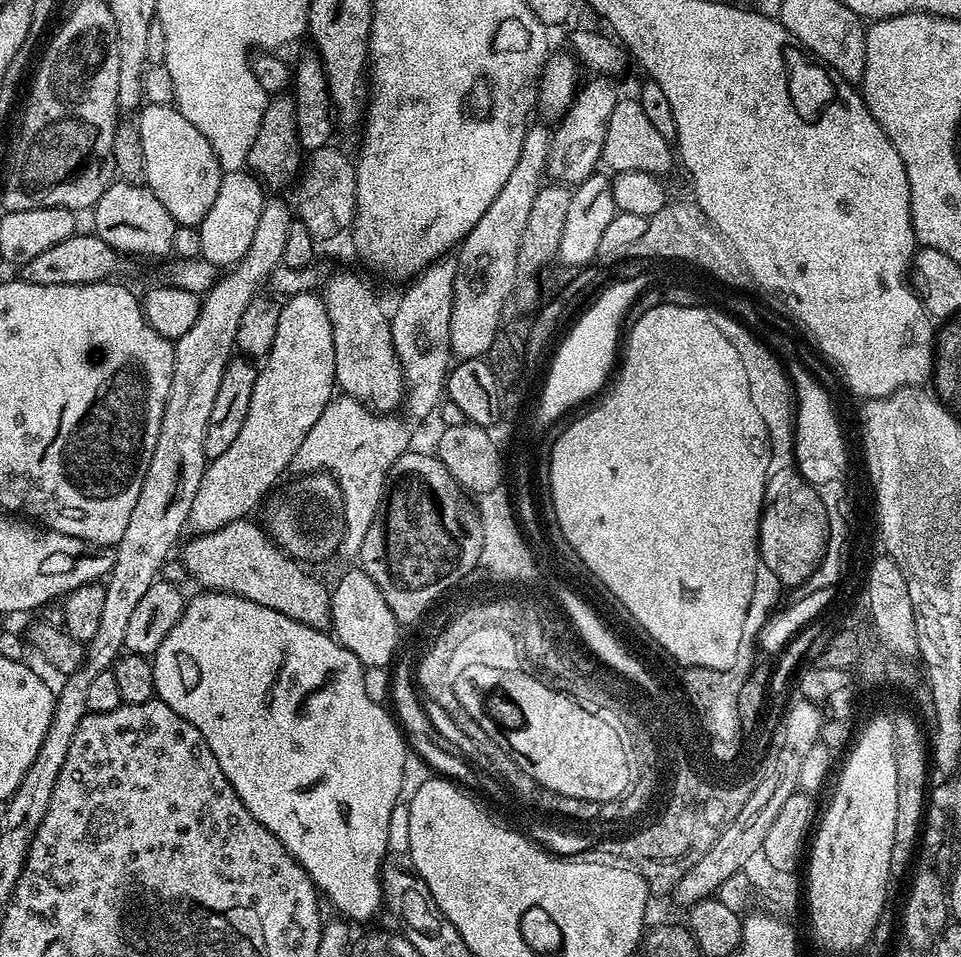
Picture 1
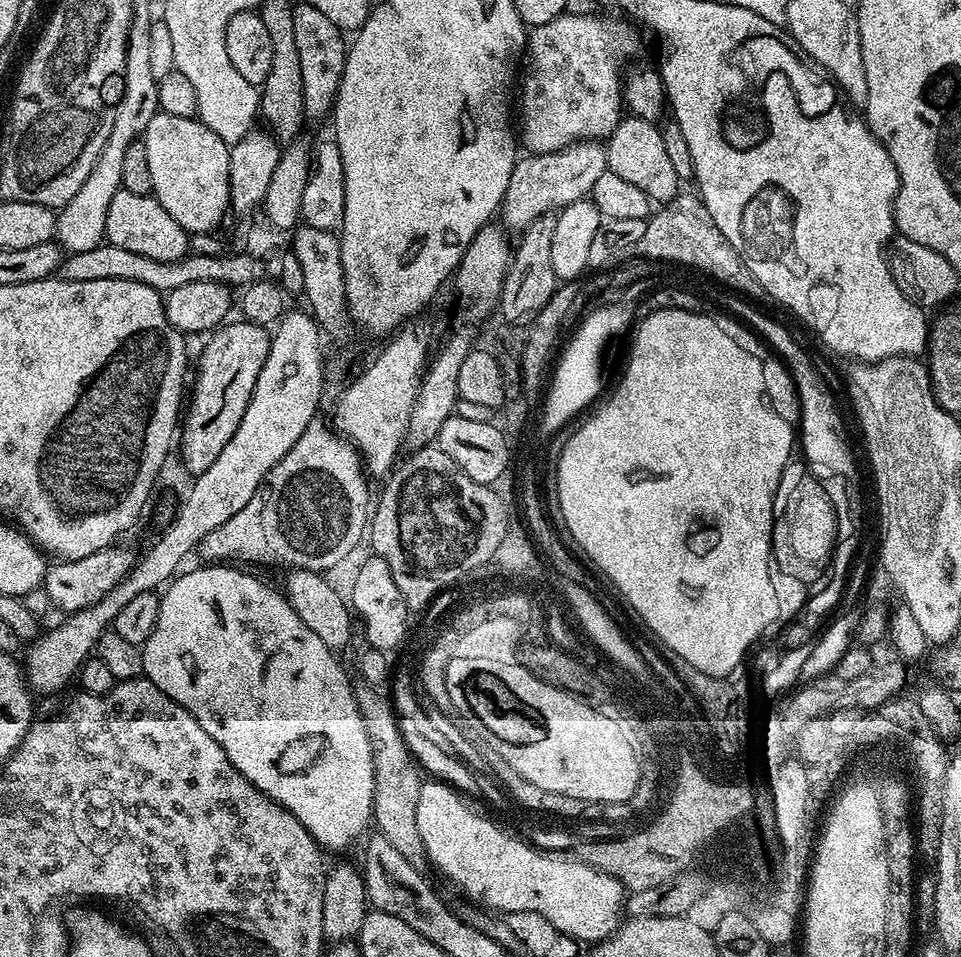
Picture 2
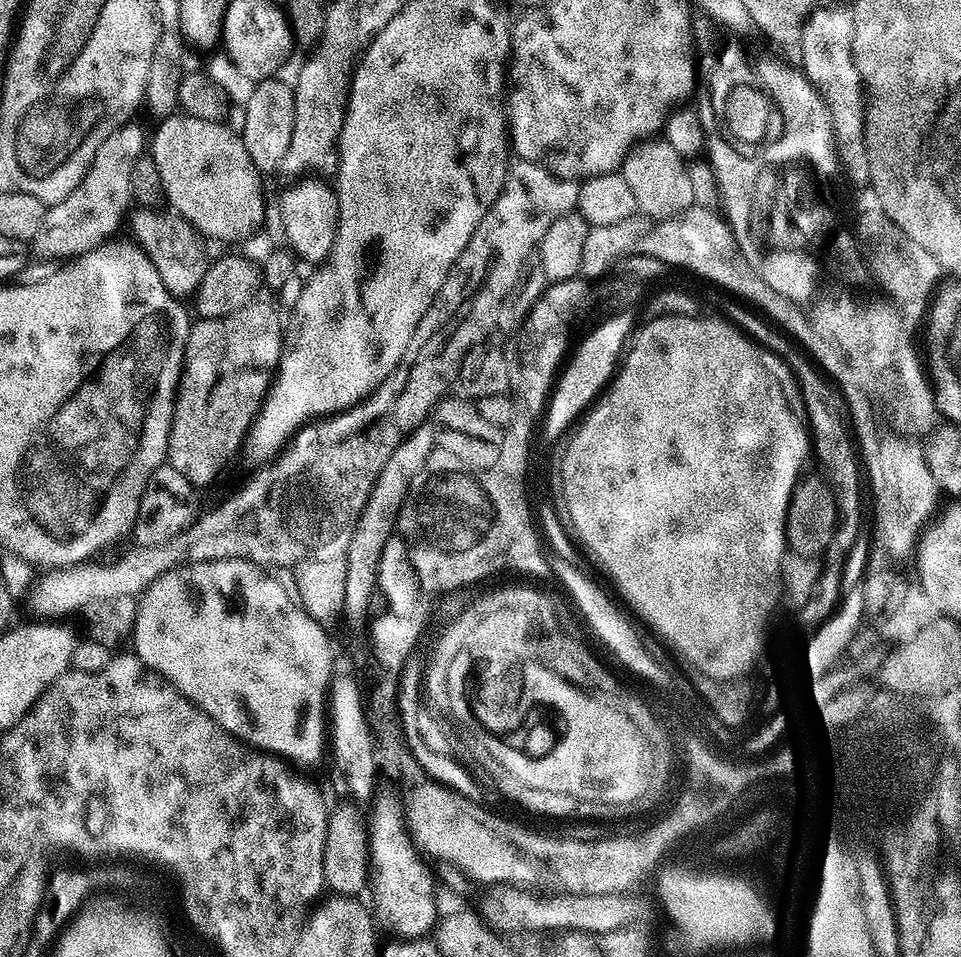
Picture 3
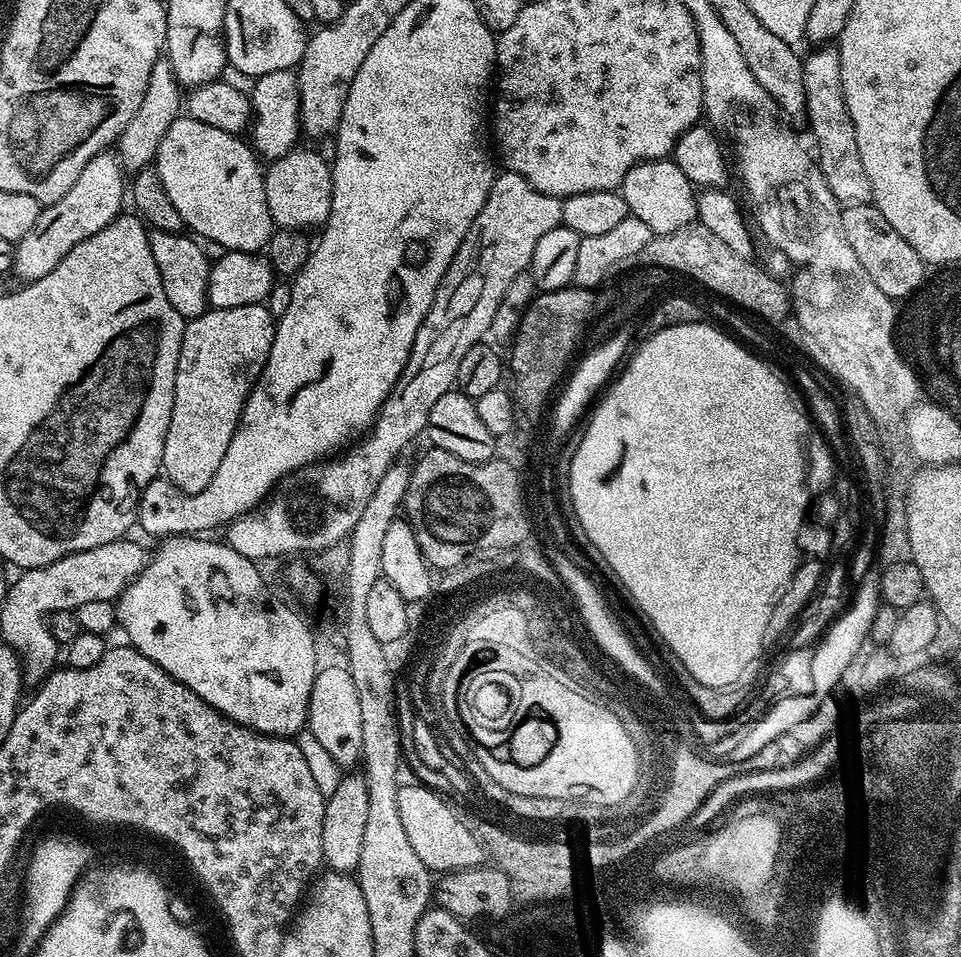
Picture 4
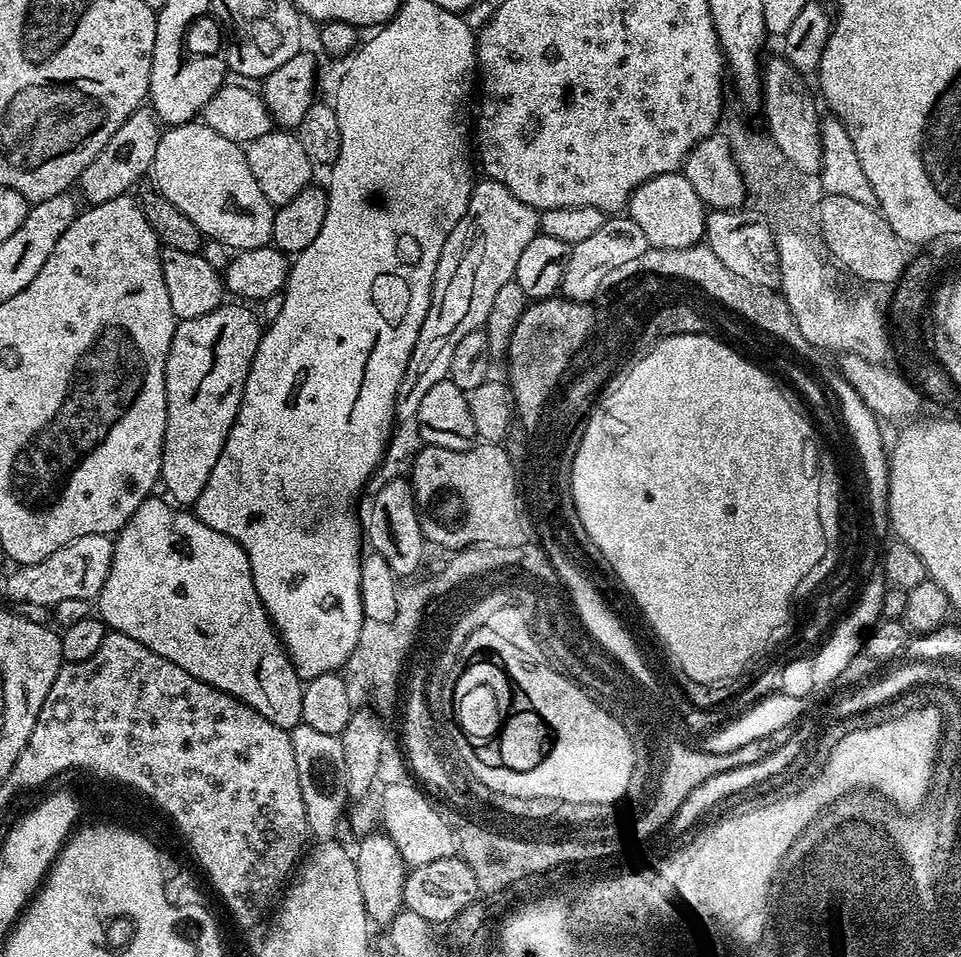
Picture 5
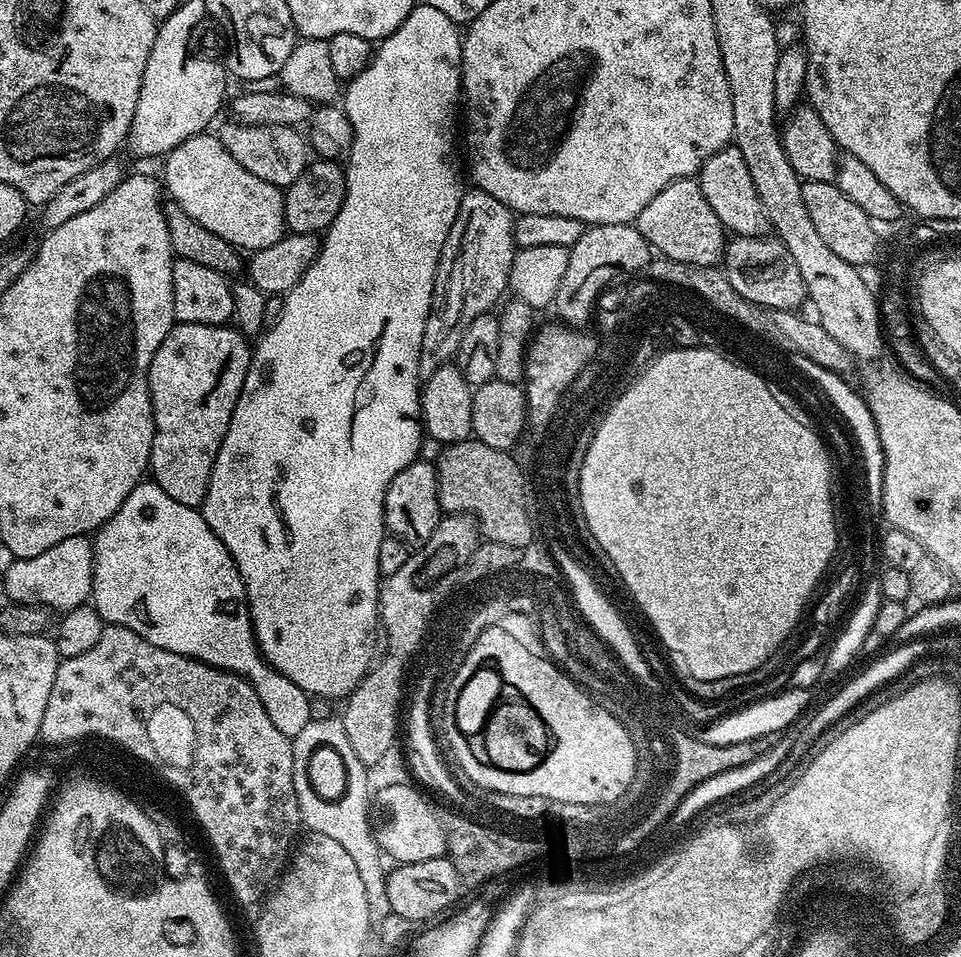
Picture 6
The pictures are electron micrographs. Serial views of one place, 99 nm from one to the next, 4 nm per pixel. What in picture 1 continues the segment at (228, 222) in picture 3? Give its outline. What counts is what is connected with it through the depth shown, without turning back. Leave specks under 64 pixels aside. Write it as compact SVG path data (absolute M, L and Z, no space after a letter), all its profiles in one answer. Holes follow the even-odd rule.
M145 103L138 112L138 123L142 134L142 155L146 157L146 170L144 178L147 187L166 206L166 210L176 219L177 225L198 226L202 218L206 218L206 210L214 202L220 185L220 163L206 138L202 138L202 130L193 126L171 103L151 104Z

